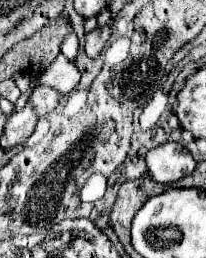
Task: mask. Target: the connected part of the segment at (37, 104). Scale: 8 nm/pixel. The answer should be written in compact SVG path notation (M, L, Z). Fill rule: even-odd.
M36 87L32 91L32 95L28 97L28 101L32 101L32 107L36 111L34 115L38 119L42 119L42 117L46 117L46 115L50 115L54 111L54 107L60 101L60 95L56 95L56 91L52 91L48 87Z

